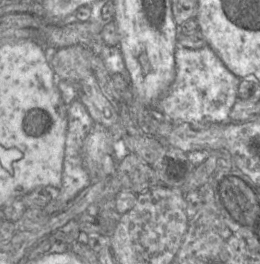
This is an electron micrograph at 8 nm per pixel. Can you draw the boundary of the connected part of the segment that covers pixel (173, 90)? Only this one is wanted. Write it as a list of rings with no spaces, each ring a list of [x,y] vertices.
[[[177,46],[174,56],[174,81],[151,108],[156,108],[171,122],[207,125],[230,121],[230,112],[238,99],[241,79],[208,46],[199,49]]]

